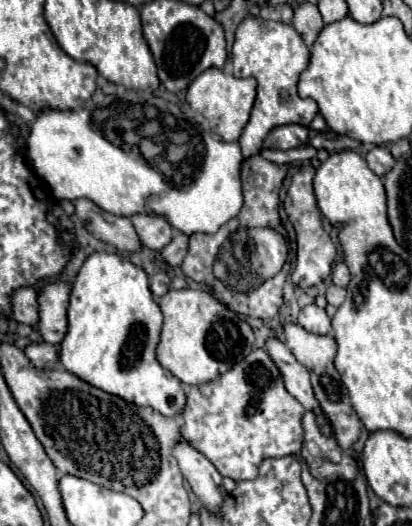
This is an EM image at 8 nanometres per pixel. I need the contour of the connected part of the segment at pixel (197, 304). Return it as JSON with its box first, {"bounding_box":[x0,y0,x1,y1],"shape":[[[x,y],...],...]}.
{"bounding_box":[156,290,254,384],"shape":[[[168,290],[158,306],[164,314],[164,326],[156,356],[182,384],[206,384],[242,362],[254,348],[252,328],[206,290]]]}

